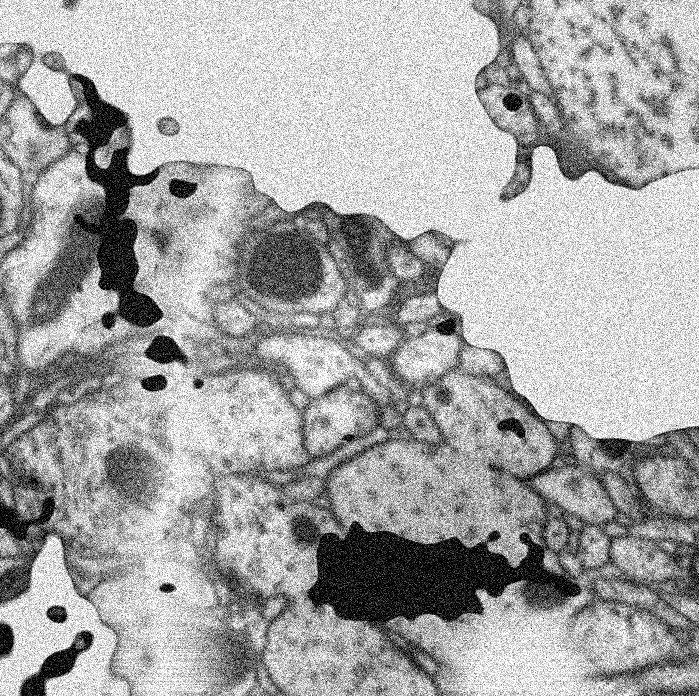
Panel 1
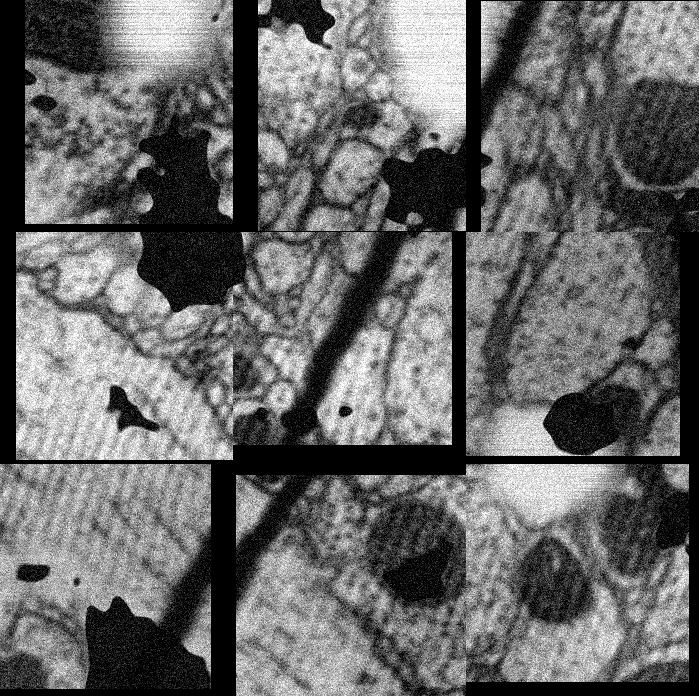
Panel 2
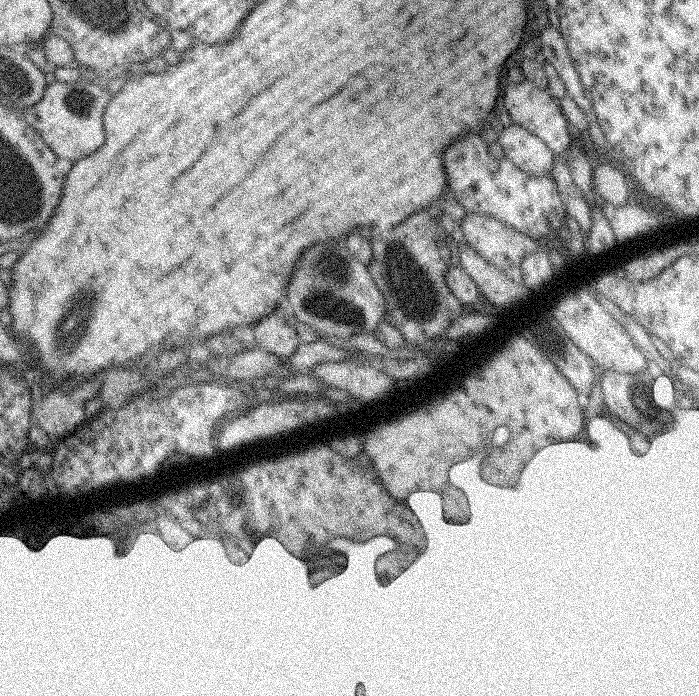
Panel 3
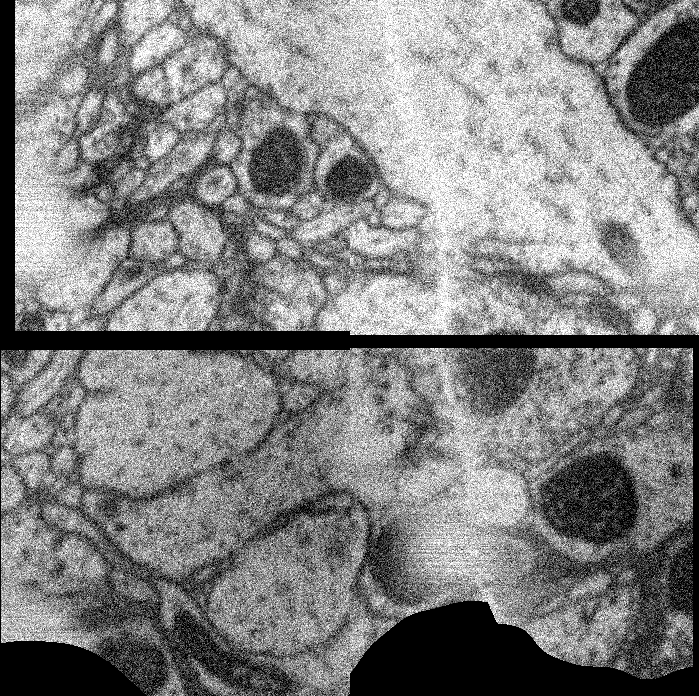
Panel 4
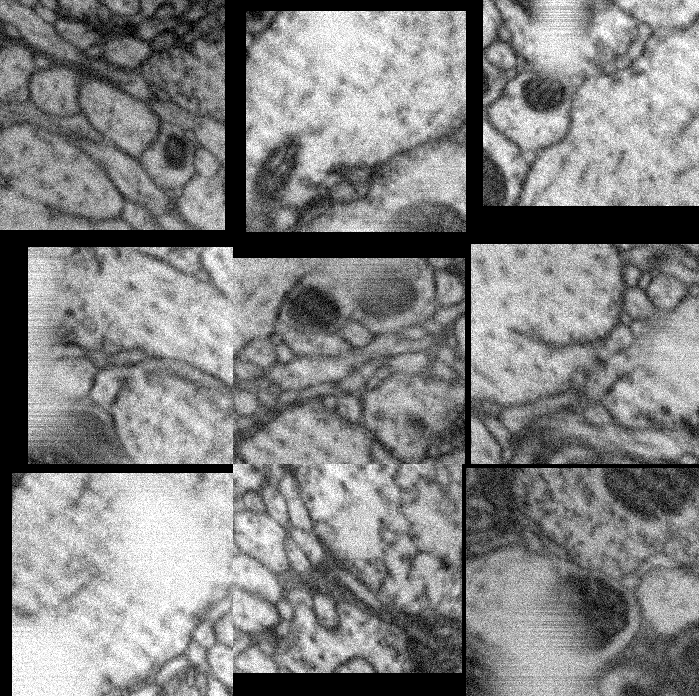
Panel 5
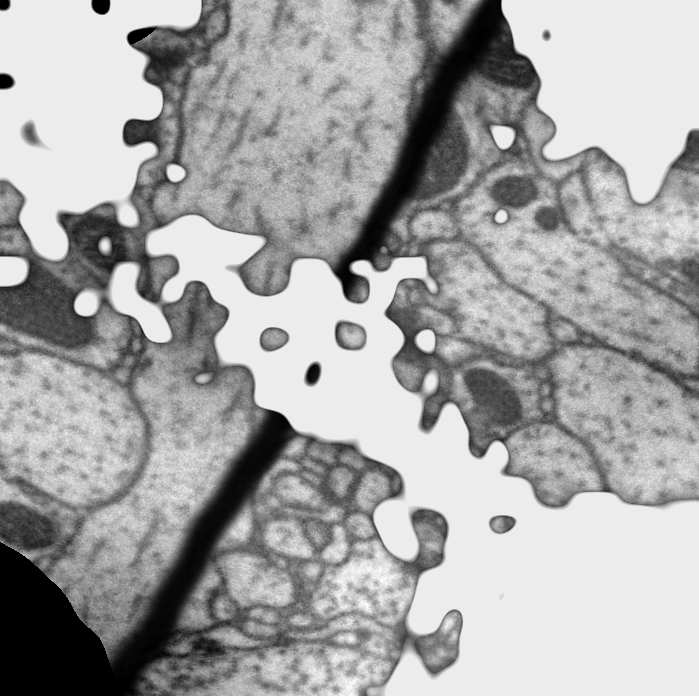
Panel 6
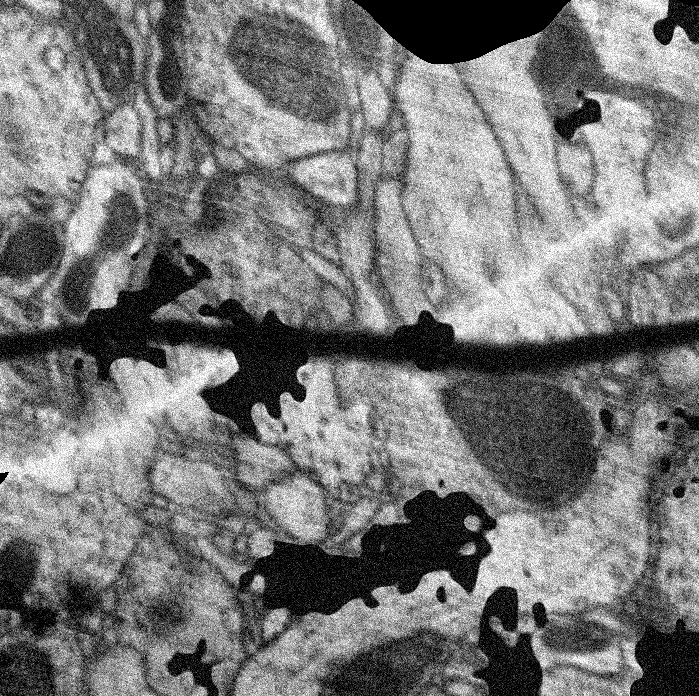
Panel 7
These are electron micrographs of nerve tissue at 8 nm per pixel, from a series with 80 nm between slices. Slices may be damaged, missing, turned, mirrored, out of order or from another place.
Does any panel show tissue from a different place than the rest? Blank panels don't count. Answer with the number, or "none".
7

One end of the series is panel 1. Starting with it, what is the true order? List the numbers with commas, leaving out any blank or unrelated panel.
1, 3, 4, 5, 2, 6

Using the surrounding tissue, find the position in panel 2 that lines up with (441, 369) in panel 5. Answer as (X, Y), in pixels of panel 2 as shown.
(314, 307)

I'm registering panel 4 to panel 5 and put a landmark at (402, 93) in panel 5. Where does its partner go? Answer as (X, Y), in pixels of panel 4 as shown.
(508, 216)

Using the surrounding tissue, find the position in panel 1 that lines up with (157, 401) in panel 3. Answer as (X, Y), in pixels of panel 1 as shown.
(106, 399)

